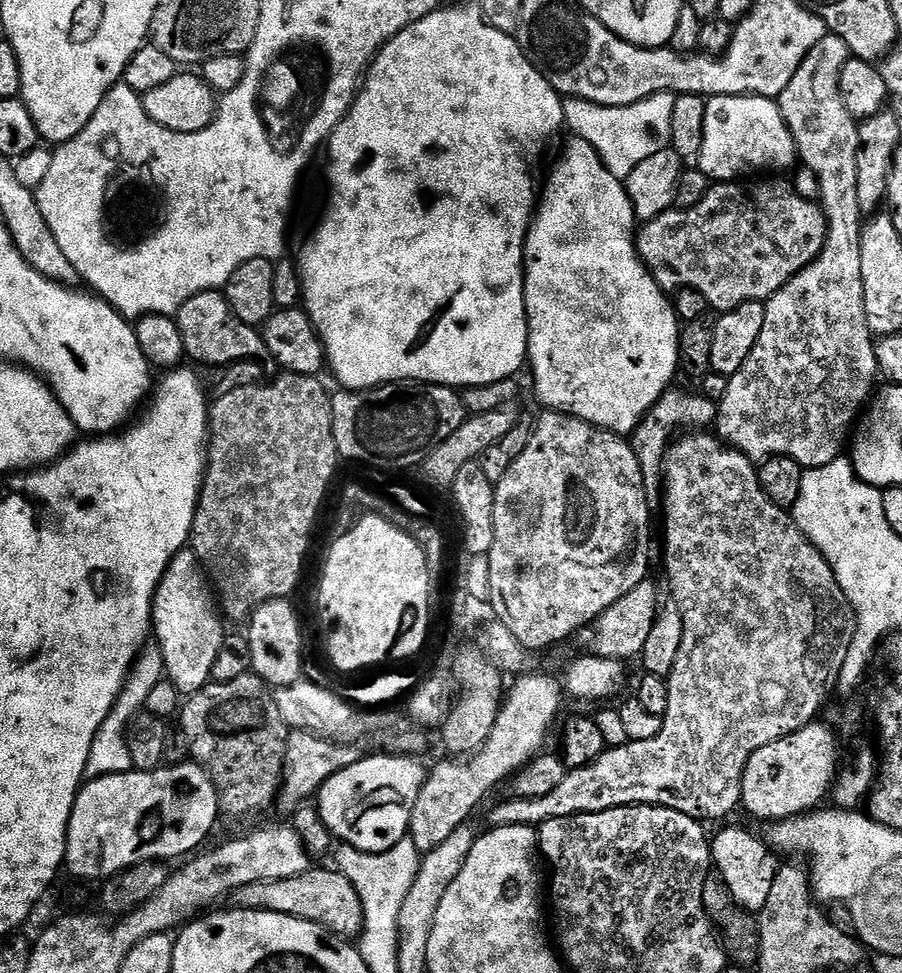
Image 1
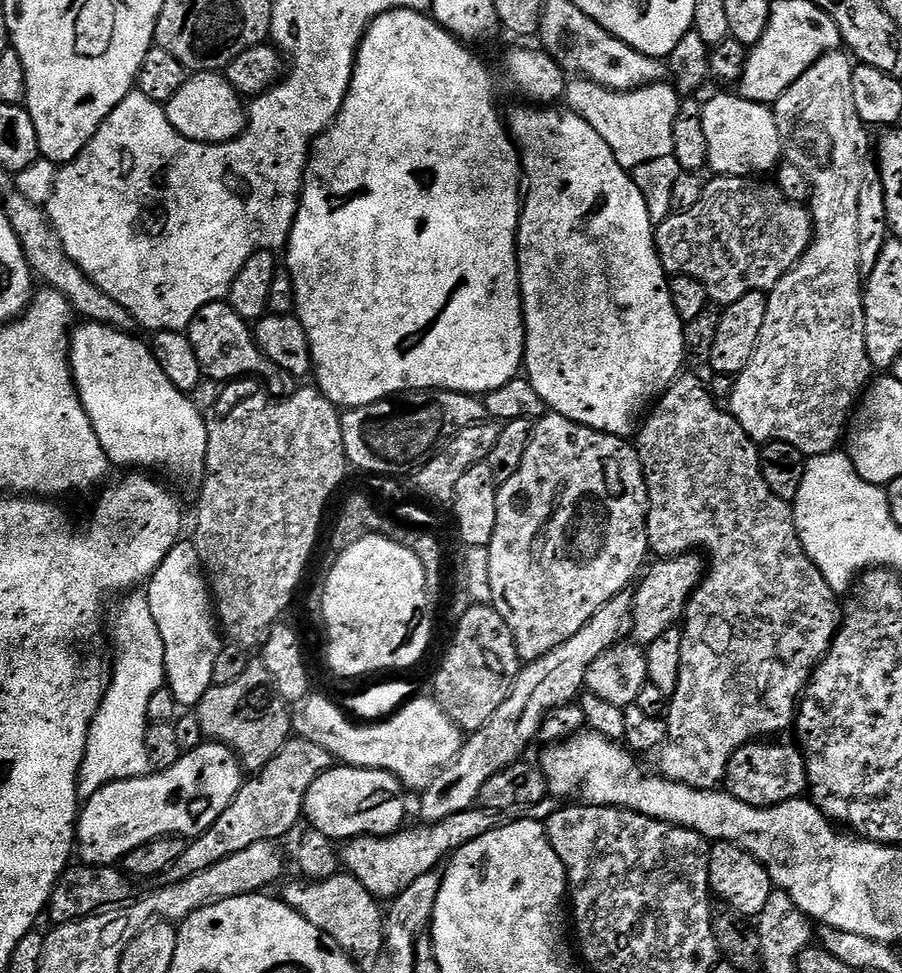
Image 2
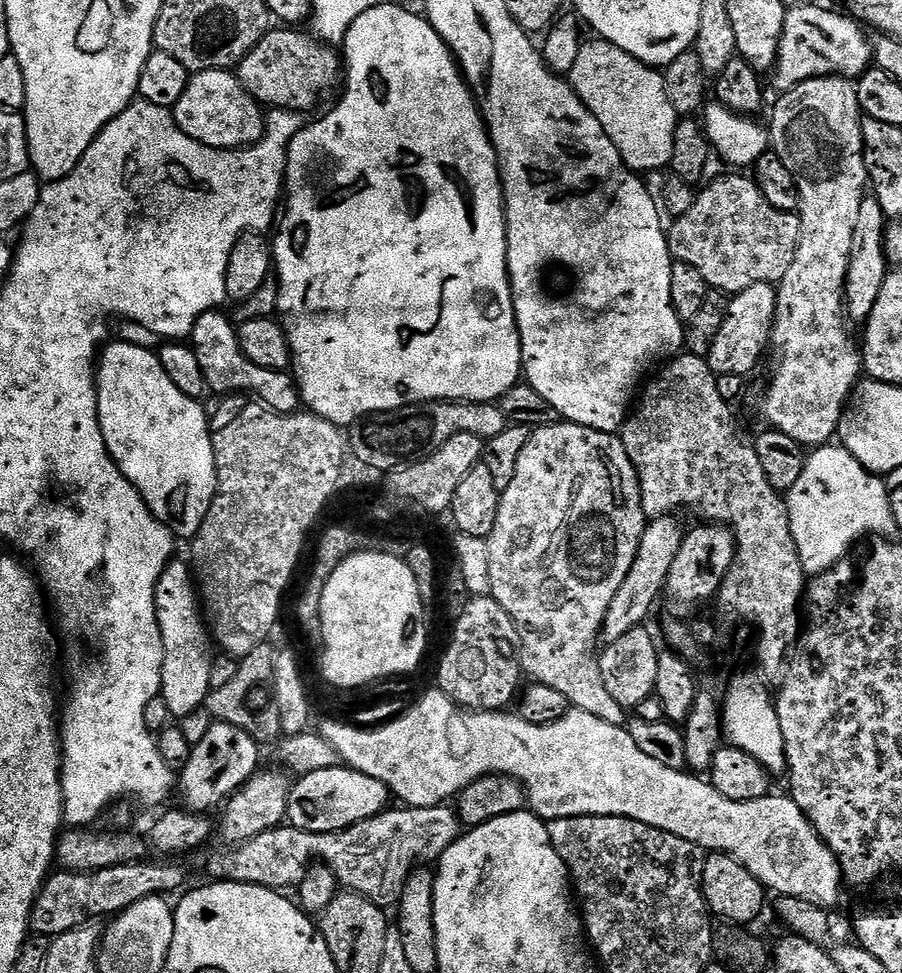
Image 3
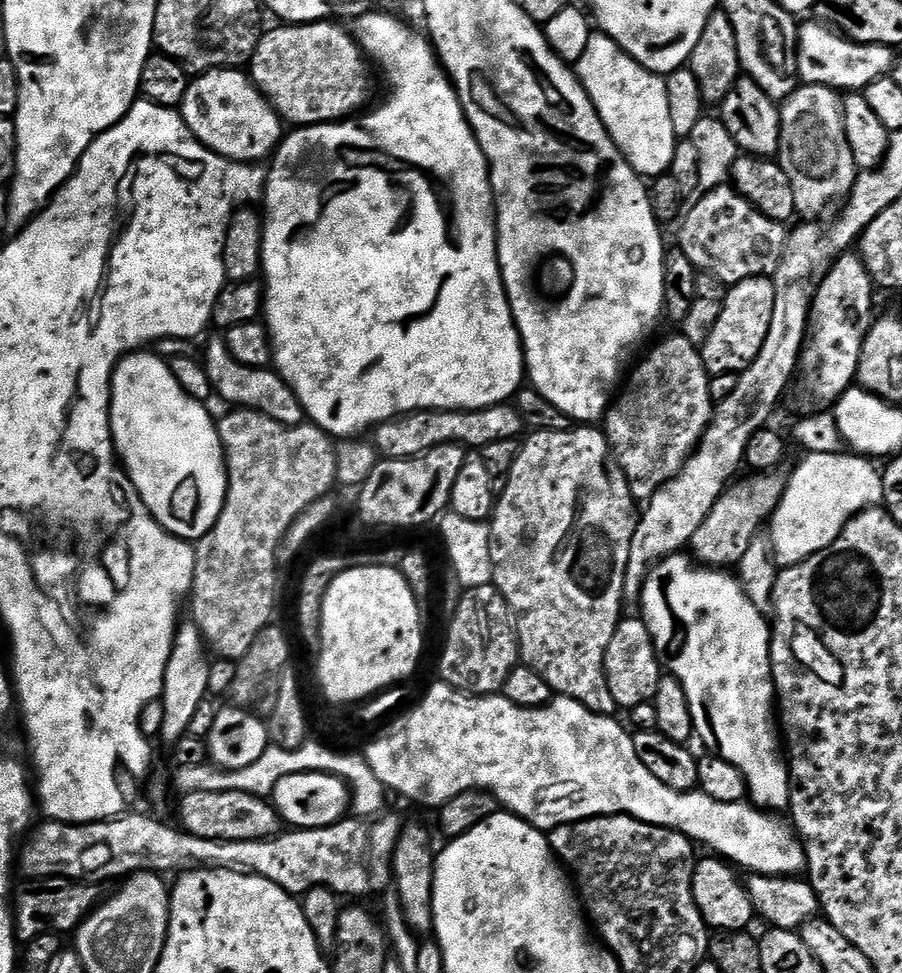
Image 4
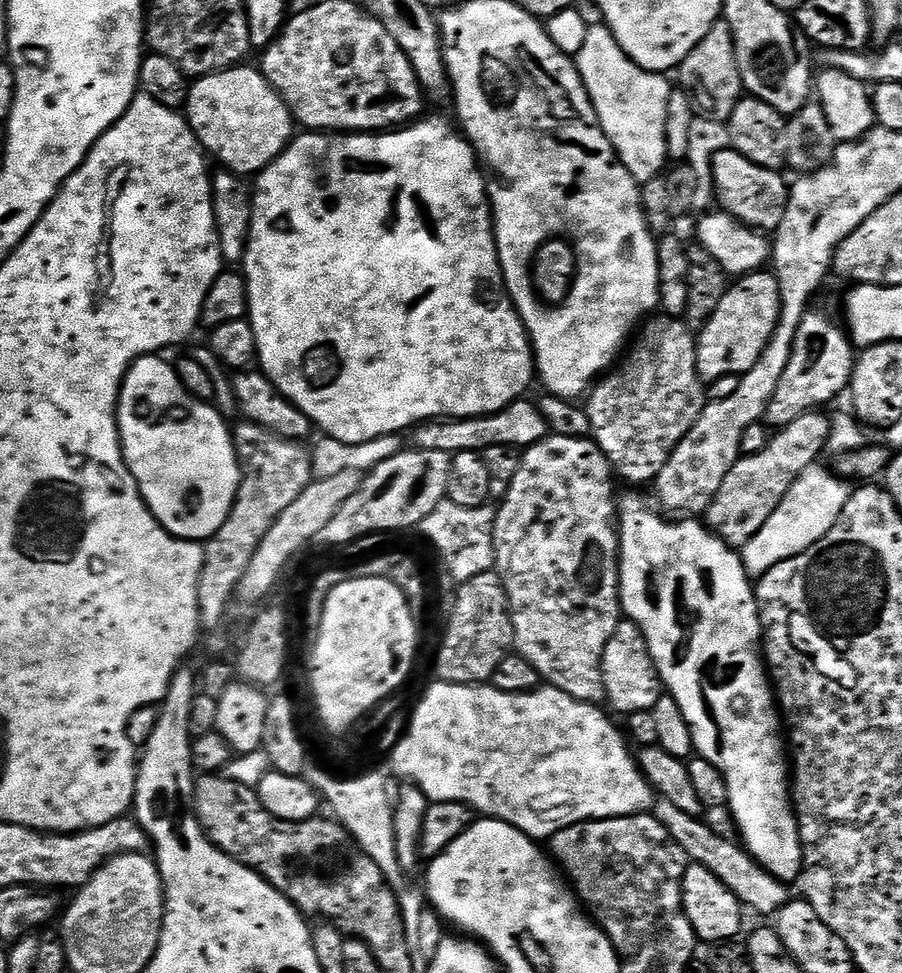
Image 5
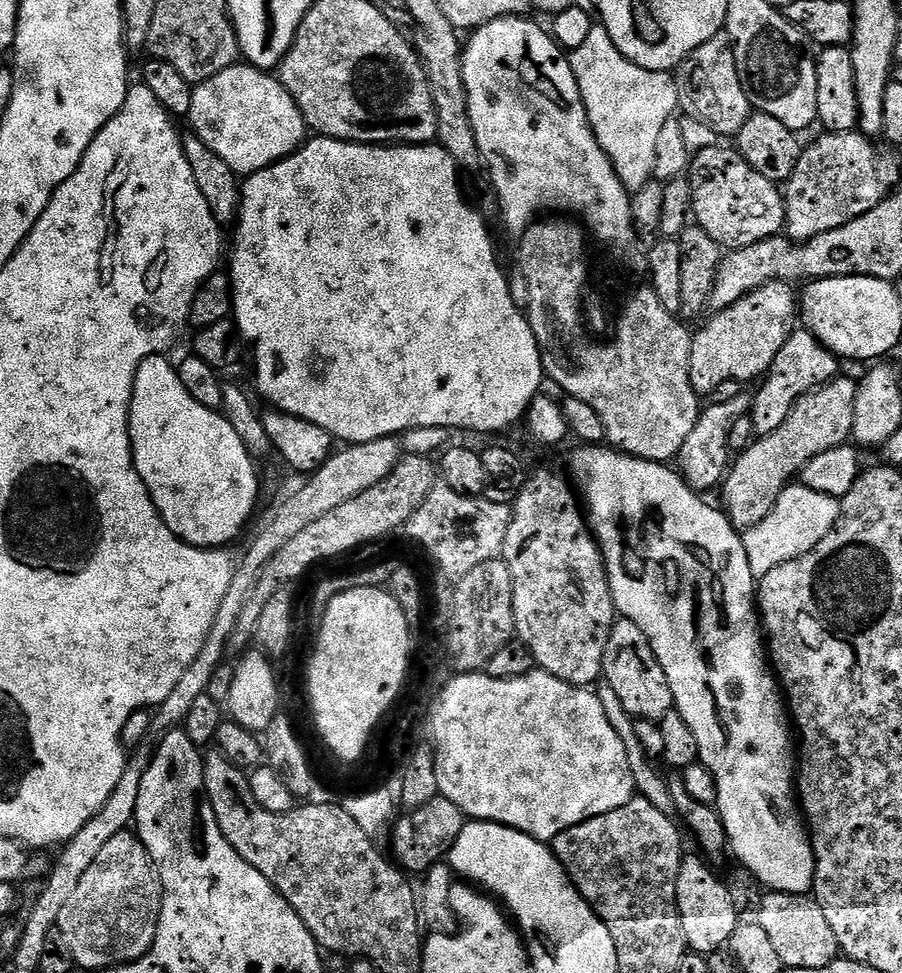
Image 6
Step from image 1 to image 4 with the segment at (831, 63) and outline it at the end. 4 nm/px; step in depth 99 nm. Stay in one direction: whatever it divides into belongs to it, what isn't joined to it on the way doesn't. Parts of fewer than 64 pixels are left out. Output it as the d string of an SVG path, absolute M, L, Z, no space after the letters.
M804 84L783 101L780 108L782 134L780 135L780 150L778 163L786 172L794 192L794 206L797 213L805 221L812 222L827 210L831 204L839 205L851 192L858 175L854 162L854 150L850 150L850 142L846 138L846 122L844 121L844 101L841 93L835 88Z

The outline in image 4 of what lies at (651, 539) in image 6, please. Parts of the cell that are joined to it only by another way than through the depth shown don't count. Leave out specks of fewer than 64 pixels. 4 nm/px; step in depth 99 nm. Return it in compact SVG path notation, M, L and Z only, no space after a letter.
M688 554L666 556L653 567L652 571L644 579L644 589L640 595L638 607L644 611L642 619L659 657L659 663L666 669L667 675L673 676L681 684L682 690L685 691L686 701L689 703L690 714L693 718L695 735L698 740L700 736L701 742L708 747L705 749L715 750L721 758L726 762L730 762L730 766L736 766L742 772L742 778L746 778L746 786L748 787L747 799L755 807L771 810L776 814L783 813L790 802L792 778L790 765L786 759L786 752L782 747L782 736L774 723L774 705L777 703L777 698L776 683L772 681L772 630L765 613L745 594L743 584L731 571L701 566L699 563L694 562L693 557Z

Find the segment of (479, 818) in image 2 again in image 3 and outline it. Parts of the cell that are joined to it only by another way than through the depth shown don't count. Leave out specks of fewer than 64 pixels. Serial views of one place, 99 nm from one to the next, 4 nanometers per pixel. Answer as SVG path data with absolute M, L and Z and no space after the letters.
M435 804L432 808L392 806L379 812L374 818L366 818L337 832L307 832L291 826L271 828L246 842L220 850L224 852L214 853L208 860L208 872L213 881L233 880L239 884L257 884L263 888L289 890L288 888L295 889L313 863L319 861L335 874L341 889L362 894L379 908L392 910L400 903L402 890L406 886L406 880L410 878L412 869L439 861L443 852L455 840L459 840L461 835L462 825L455 807L444 804Z

